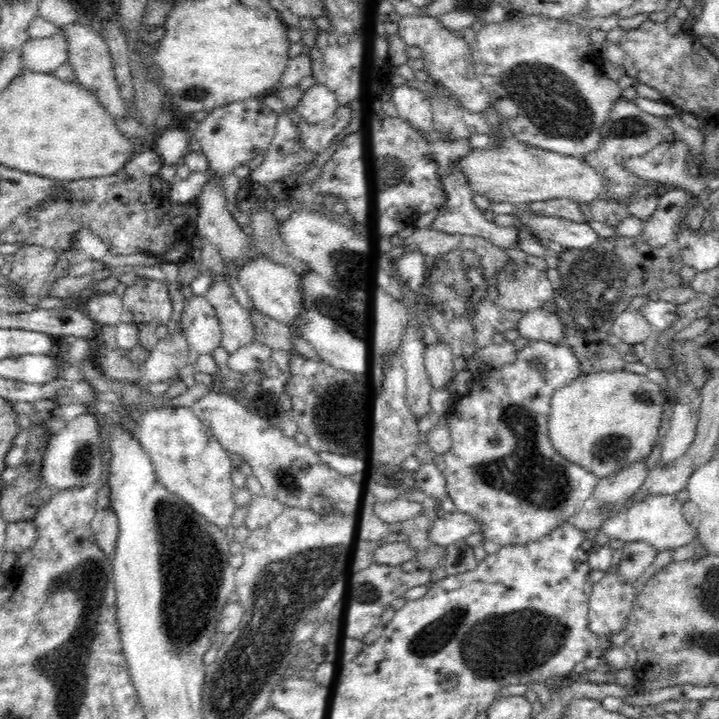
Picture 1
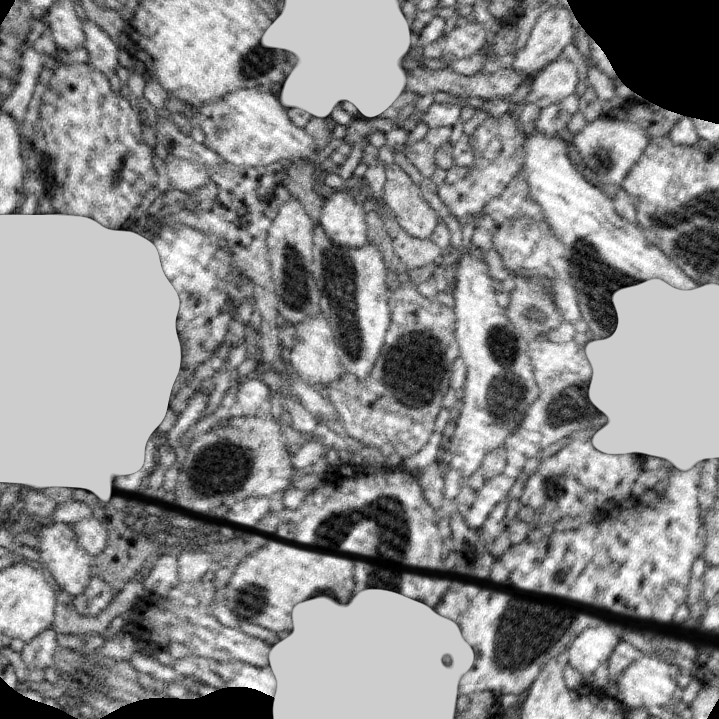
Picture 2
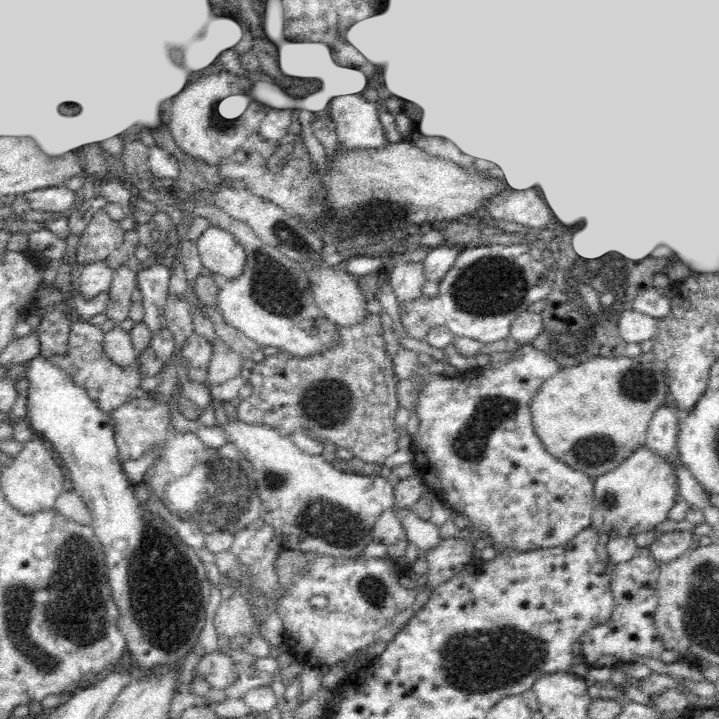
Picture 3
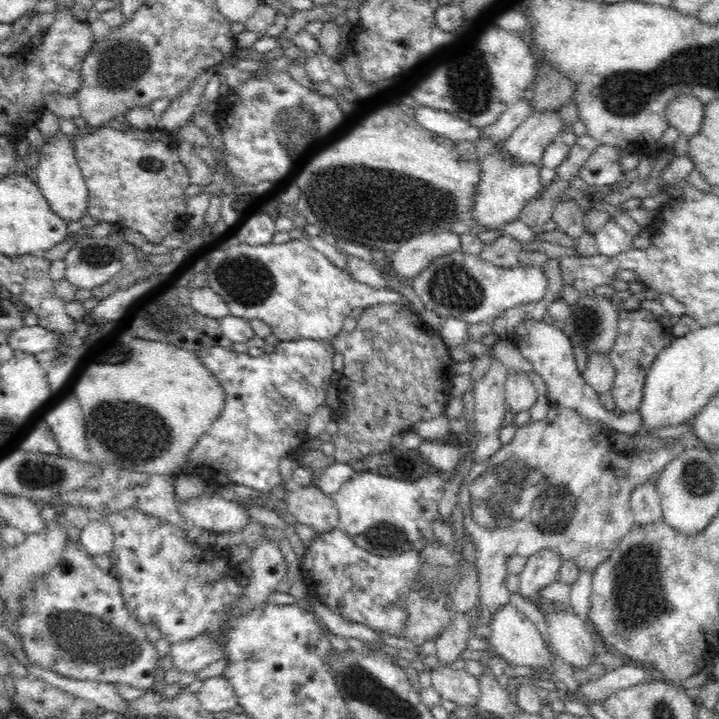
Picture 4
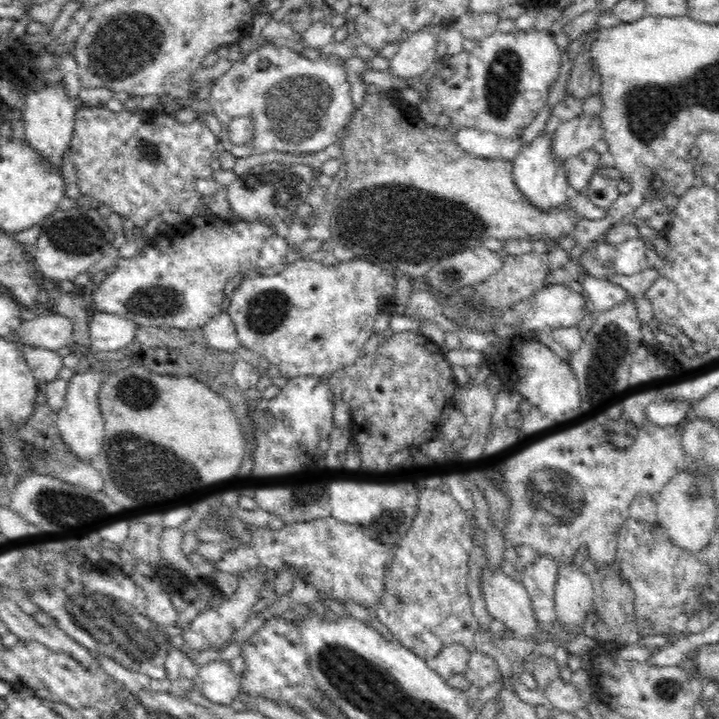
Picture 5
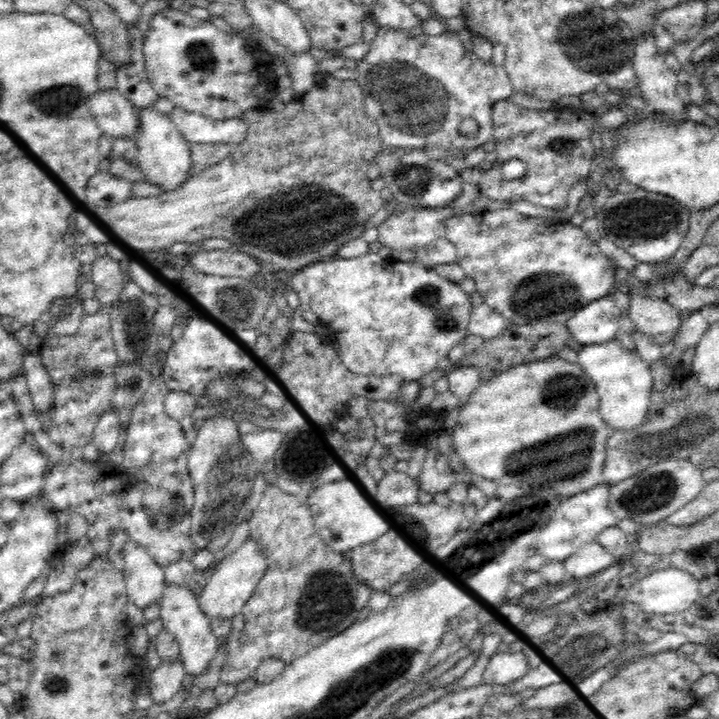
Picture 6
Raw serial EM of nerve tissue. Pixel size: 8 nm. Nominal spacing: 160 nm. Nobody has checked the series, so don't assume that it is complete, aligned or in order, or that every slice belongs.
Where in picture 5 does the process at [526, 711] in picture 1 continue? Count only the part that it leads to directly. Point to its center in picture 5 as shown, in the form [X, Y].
[219, 684]

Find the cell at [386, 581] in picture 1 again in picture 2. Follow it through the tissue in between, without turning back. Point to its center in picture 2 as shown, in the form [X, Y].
[590, 467]

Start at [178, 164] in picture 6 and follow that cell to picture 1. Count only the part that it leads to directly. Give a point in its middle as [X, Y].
[272, 288]

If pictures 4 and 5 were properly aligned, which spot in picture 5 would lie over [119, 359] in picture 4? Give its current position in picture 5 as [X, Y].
[129, 397]

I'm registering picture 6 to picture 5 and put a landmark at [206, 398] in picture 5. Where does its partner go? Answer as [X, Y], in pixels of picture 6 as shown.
[506, 390]

